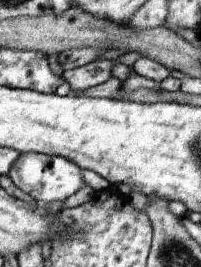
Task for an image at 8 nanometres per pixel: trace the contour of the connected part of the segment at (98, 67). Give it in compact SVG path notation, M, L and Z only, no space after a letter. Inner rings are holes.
M124 54L117 60L100 60L90 62L85 66L70 69L64 71L62 78L66 80L70 85L72 91L84 91L93 86L99 86L103 84L112 76L112 68L116 64L132 64L137 58L140 58L140 54Z

